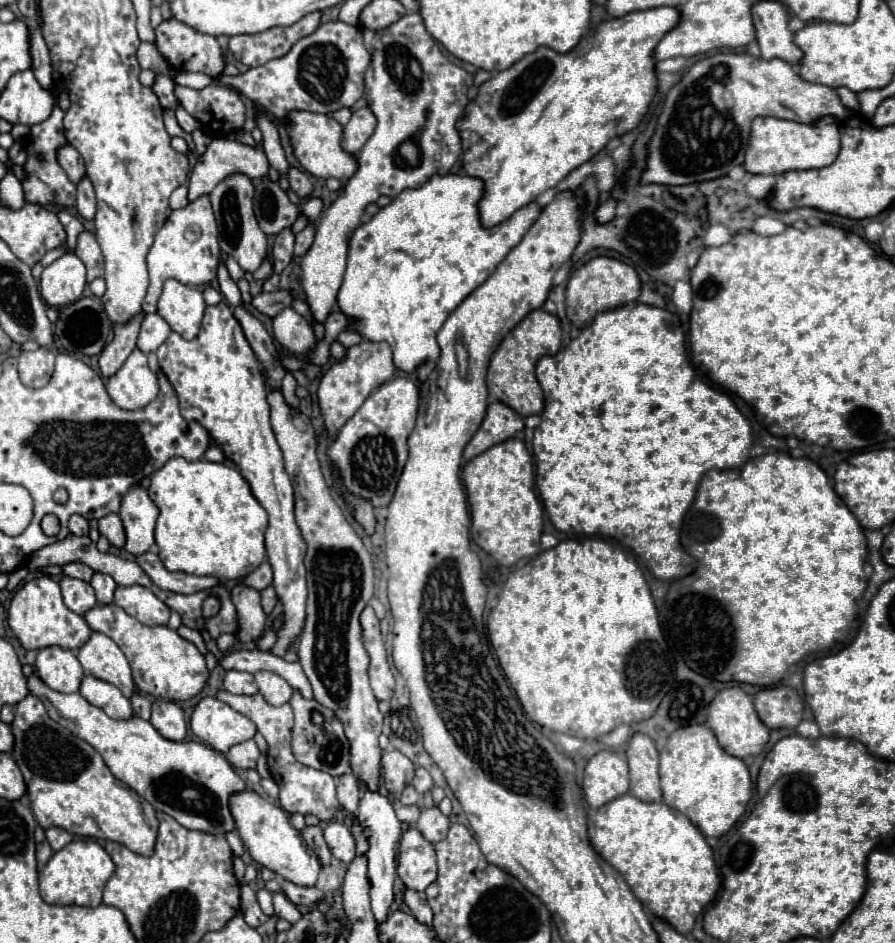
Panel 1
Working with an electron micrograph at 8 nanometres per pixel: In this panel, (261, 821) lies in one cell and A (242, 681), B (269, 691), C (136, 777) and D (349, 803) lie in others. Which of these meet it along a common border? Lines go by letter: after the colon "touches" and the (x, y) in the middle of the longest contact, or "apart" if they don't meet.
A: apart
B: apart
C: touches (229, 808)
D: apart

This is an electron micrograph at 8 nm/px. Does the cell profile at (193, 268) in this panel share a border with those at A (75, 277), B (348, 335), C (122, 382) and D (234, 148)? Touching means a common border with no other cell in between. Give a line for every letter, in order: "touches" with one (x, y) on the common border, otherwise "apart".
A: apart
B: apart
C: apart
D: touches (198, 197)

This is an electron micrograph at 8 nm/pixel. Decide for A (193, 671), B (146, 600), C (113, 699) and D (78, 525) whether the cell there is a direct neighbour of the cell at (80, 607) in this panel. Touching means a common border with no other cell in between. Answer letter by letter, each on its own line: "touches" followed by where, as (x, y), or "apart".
A: touches (89, 609)
B: apart
C: apart
D: apart

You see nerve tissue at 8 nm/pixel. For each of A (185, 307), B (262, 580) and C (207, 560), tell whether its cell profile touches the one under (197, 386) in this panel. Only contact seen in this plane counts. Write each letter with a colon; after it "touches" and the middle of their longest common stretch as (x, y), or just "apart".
A: touches (197, 332)
B: touches (271, 569)
C: touches (259, 503)

